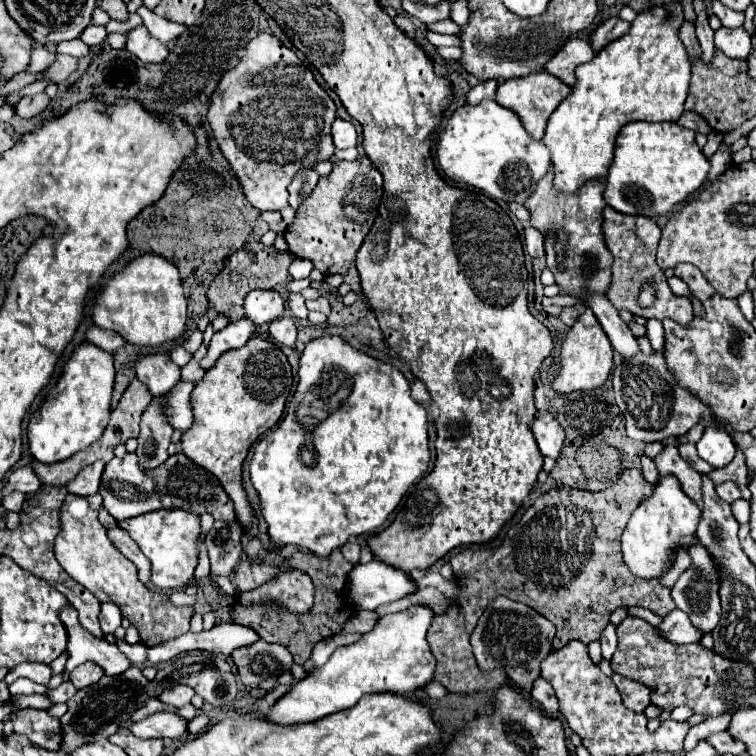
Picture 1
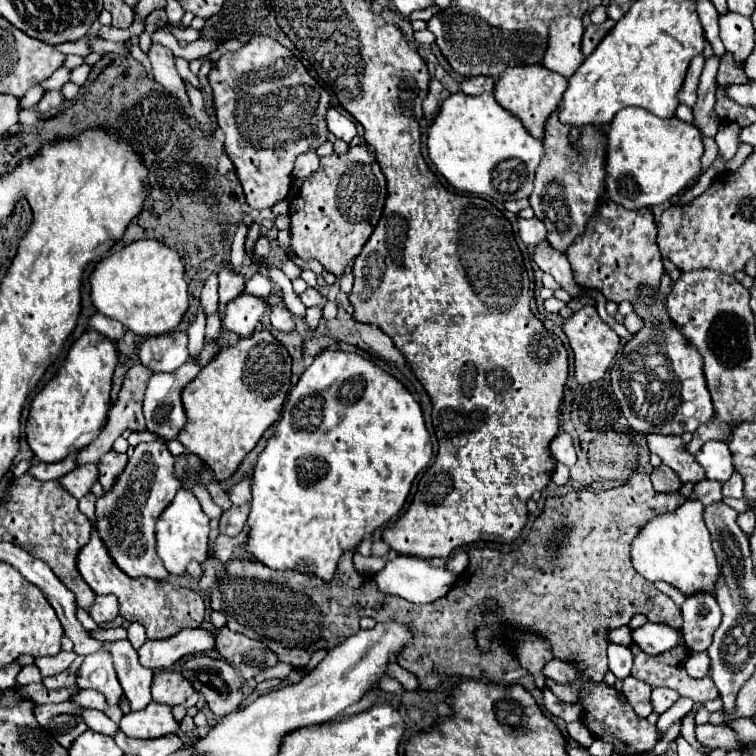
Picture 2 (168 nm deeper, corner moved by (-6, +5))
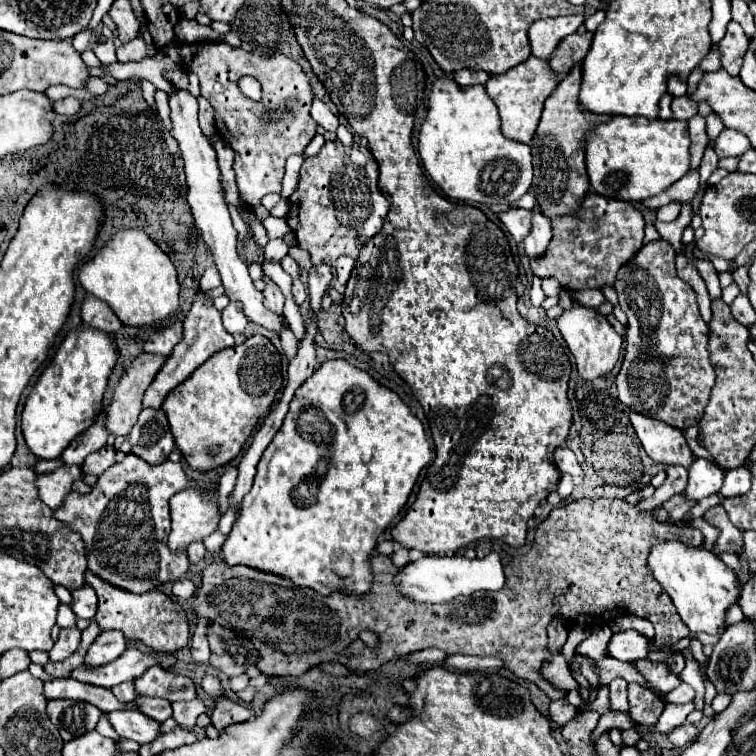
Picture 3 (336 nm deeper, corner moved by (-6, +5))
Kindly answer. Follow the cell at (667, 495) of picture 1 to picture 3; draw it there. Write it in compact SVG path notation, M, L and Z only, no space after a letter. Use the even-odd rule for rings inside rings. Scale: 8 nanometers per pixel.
M664 540L652 546L648 554L648 568L660 586L672 598L680 618L690 632L718 634L724 626L724 612L738 598L736 574L716 554L702 546L688 546L680 540Z

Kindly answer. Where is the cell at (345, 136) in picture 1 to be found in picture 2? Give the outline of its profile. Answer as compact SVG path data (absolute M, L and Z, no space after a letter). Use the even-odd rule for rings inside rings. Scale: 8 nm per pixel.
M330 108L330 110L326 112L326 124L328 124L328 130L330 130L336 138L340 138L340 140L344 140L344 142L350 142L350 140L356 136L356 126L354 126L354 122L348 120L346 116L342 116L340 112L336 112L334 108Z

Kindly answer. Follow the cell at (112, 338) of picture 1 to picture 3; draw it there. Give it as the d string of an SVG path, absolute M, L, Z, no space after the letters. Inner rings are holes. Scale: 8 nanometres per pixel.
M86 296L82 304L82 320L96 330L102 330L106 334L114 334L122 328L122 322L118 316L110 310L110 306L94 296Z

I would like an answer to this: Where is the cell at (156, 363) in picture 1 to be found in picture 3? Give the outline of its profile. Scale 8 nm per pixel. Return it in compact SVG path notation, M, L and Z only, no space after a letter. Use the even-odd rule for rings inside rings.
M174 322L172 326L156 332L146 344L144 344L144 352L148 354L160 354L160 356L170 356L172 348L184 338L184 330L182 330L182 322Z

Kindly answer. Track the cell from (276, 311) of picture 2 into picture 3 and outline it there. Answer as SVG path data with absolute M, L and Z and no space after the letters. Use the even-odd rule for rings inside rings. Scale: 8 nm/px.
M264 278L268 288L262 292L264 294L264 304L268 310L272 310L274 314L280 314L282 316L282 308L284 308L284 296L280 292L280 288L270 280L270 278Z

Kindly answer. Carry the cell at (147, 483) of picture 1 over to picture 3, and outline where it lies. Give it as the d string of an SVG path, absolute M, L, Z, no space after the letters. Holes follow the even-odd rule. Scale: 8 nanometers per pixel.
M104 446L104 448L92 452L90 456L86 456L86 460L82 464L84 474L94 474L94 476L104 474L116 462L114 456L116 456L116 450L112 446Z

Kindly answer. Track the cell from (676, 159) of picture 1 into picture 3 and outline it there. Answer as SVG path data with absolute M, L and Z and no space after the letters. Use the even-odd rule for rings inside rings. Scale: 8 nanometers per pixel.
M614 116L588 134L586 168L592 188L614 200L642 202L690 172L690 138L684 120L650 120L644 116Z

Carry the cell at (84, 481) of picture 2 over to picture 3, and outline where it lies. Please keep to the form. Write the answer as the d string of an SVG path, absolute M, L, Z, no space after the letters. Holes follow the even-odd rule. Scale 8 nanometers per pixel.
M60 466L52 474L42 474L36 480L40 498L50 506L50 508L60 508L64 498L72 492L72 484L76 480L82 480L84 472L80 466Z

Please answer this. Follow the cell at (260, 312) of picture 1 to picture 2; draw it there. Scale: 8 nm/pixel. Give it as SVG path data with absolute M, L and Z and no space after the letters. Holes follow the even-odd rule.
M244 294L226 304L226 312L222 318L222 328L234 334L236 338L246 338L254 332L260 318L268 312L268 304L264 298Z

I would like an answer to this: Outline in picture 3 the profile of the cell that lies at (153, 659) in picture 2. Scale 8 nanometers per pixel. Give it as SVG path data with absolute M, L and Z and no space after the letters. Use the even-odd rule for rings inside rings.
M124 650L114 662L110 662L102 668L88 668L88 666L76 668L72 672L72 678L80 680L80 682L96 684L96 686L112 688L116 684L122 684L128 680L132 682L132 680L140 678L140 674L144 674L144 670L152 668L154 664L160 666L158 652L142 654L140 650Z

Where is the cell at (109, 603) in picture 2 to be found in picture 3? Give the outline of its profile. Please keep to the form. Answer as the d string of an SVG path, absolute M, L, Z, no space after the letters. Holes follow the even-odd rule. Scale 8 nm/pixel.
M84 586L80 590L74 590L72 592L72 610L76 612L78 618L84 618L84 620L92 620L96 616L96 606L98 606L98 596L96 592L90 588L90 586Z

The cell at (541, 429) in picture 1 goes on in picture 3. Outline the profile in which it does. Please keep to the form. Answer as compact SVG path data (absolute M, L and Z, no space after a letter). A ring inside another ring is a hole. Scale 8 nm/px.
M560 446L560 448L554 450L554 464L556 464L556 468L560 472L566 472L566 474L570 474L574 478L582 478L584 476L582 468L580 468L580 464L576 460L576 454L566 446Z

